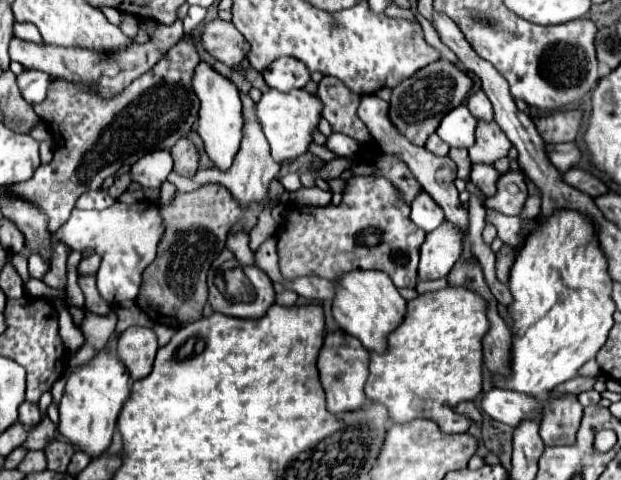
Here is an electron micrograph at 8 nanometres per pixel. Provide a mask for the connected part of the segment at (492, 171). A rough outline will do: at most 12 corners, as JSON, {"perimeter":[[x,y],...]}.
{"perimeter":[[473,165],[471,181],[491,197],[499,173],[493,165]]}

